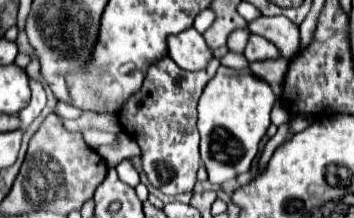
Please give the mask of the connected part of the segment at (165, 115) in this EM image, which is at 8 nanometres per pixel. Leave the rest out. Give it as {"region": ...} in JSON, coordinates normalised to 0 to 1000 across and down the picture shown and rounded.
{"region":[[[466,257],[421,303],[398,413],[376,431],[336,514],[342,587],[370,615],[398,679],[398,752],[415,789],[421,835],[477,899],[540,881],[556,835],[551,807],[568,761],[556,459],[619,303],[624,284],[613,266],[596,266],[585,312],[556,330],[523,330],[477,257]]]}

